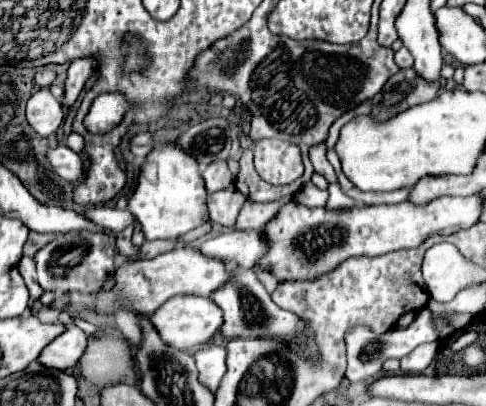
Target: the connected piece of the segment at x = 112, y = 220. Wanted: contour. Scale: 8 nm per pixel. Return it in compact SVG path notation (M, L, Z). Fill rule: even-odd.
M99 205L99 207L89 207L85 211L85 217L89 217L91 221L95 221L97 225L101 225L101 227L105 227L109 231L123 229L125 225L133 225L135 227L133 217L131 217L131 213L127 213L127 209L119 211L115 207L101 207Z

